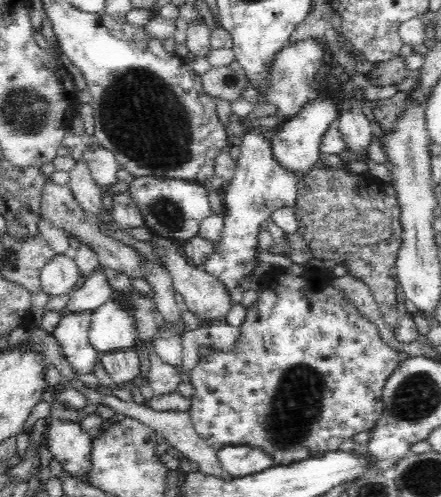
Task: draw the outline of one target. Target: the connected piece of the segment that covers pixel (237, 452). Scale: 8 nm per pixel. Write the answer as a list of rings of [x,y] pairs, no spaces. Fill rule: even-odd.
[[[227,445],[217,449],[217,462],[229,478],[245,478],[273,466],[272,459],[259,448],[250,445]]]

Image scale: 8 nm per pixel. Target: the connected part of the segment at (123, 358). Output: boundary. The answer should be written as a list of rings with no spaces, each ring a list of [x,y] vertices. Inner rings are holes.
[[[132,348],[123,352],[106,354],[100,362],[110,376],[111,384],[116,384],[116,386],[132,382],[140,374],[138,356]]]

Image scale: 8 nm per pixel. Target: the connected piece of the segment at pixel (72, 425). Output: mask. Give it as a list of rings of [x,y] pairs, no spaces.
[[[53,418],[43,435],[50,456],[72,477],[81,478],[89,469],[89,456],[93,445],[93,436],[84,431],[80,422]]]

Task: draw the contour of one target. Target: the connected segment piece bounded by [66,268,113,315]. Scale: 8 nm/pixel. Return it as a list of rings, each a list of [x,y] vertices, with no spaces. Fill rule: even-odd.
[[[102,268],[92,272],[81,288],[72,291],[66,310],[72,314],[94,314],[95,310],[111,298],[112,286]]]

